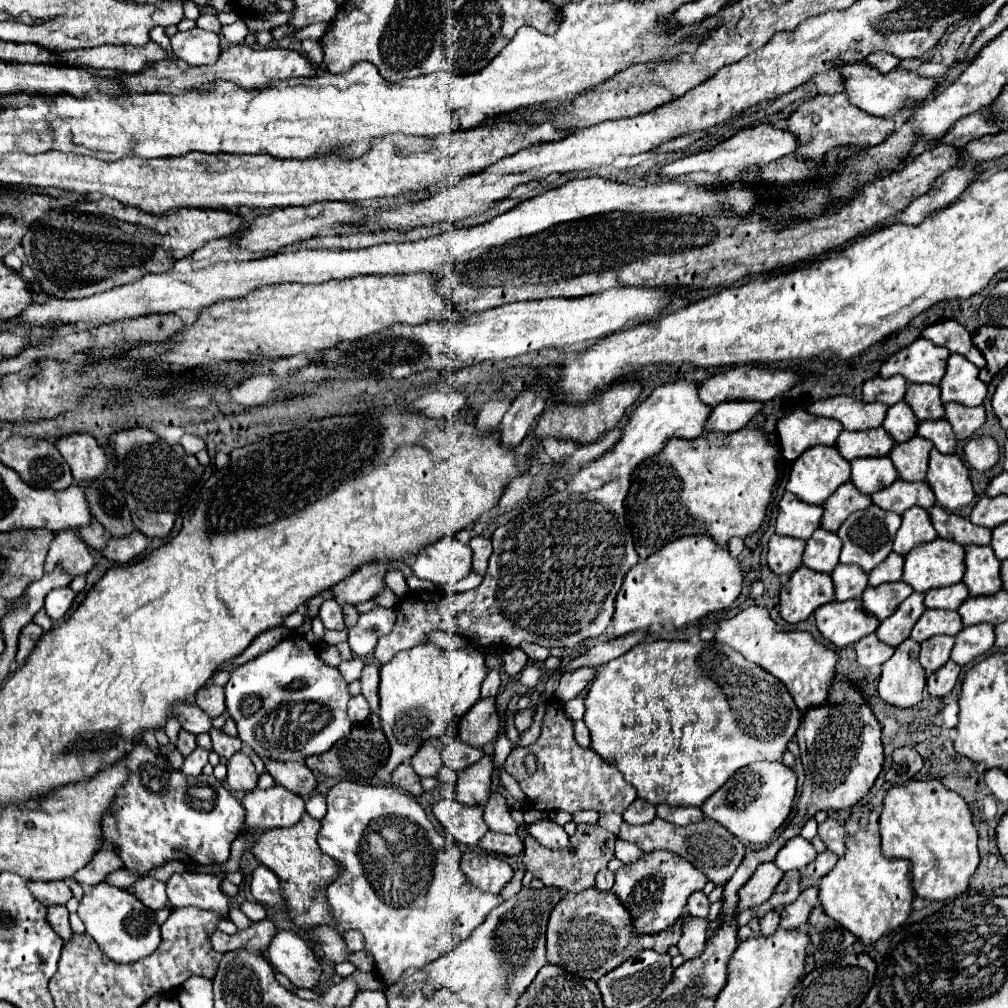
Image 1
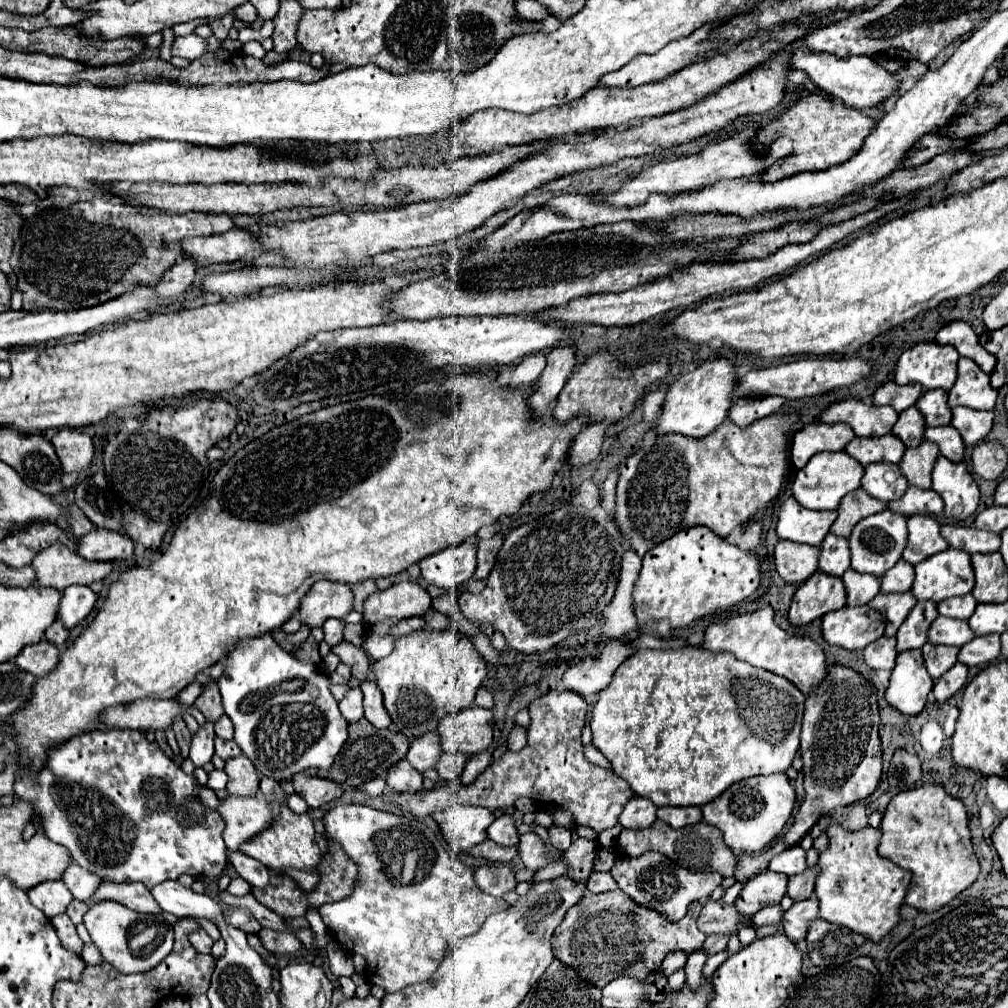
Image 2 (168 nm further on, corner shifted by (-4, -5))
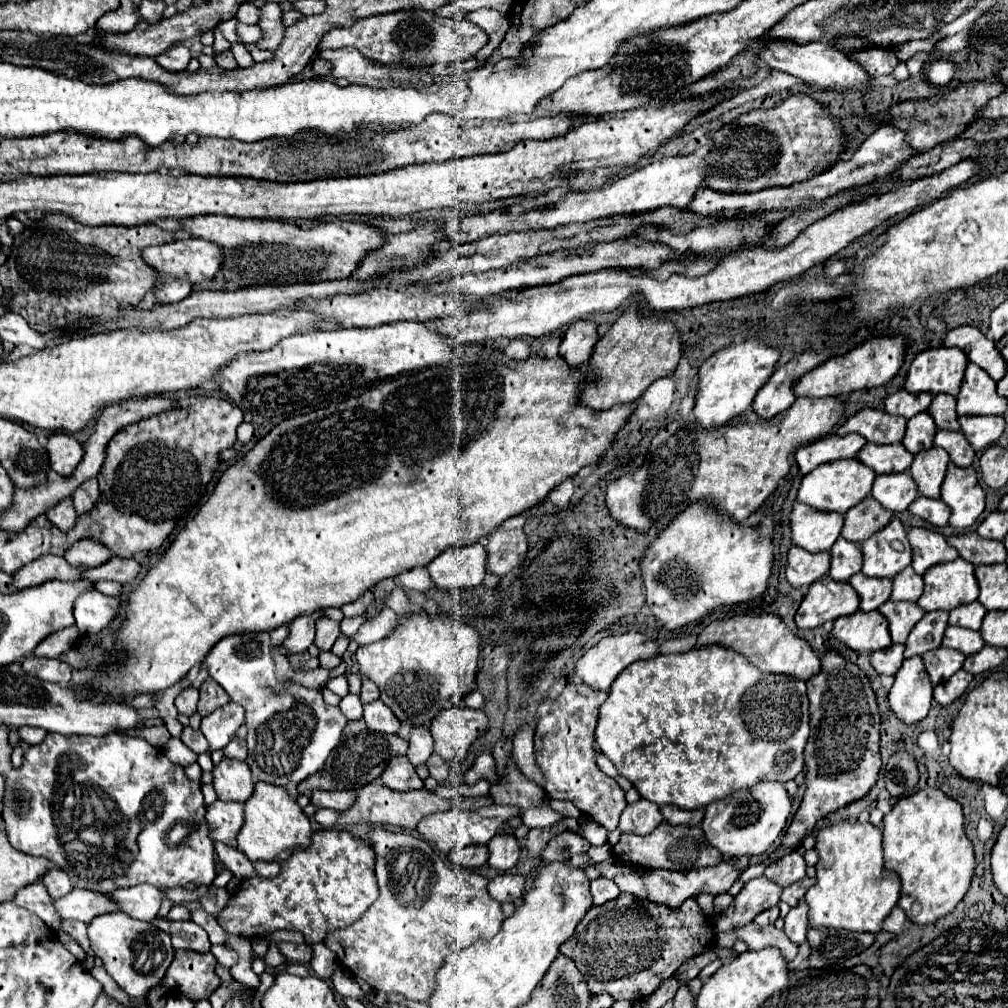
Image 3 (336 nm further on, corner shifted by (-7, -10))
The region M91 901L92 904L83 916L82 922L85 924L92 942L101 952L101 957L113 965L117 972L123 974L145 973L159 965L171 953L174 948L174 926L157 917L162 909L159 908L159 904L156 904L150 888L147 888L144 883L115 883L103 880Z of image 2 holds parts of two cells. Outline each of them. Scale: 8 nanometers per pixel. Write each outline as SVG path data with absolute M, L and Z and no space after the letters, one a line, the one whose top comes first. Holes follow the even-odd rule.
M103 880L96 889L92 902L117 901L139 913L157 915L162 912L156 904L150 888L141 882L115 883Z
M117 901L92 902L87 913L83 916L82 922L101 953L101 957L114 969L123 974L145 973L159 965L174 948L174 926L167 921L163 922L157 915L143 914L122 905Z

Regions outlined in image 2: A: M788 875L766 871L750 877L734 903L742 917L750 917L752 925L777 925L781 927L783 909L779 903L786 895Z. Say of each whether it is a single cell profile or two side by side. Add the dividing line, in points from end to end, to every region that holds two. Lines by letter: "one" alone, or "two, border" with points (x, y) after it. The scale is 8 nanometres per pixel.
A: two, border (778, 904), (765, 906), (749, 916)

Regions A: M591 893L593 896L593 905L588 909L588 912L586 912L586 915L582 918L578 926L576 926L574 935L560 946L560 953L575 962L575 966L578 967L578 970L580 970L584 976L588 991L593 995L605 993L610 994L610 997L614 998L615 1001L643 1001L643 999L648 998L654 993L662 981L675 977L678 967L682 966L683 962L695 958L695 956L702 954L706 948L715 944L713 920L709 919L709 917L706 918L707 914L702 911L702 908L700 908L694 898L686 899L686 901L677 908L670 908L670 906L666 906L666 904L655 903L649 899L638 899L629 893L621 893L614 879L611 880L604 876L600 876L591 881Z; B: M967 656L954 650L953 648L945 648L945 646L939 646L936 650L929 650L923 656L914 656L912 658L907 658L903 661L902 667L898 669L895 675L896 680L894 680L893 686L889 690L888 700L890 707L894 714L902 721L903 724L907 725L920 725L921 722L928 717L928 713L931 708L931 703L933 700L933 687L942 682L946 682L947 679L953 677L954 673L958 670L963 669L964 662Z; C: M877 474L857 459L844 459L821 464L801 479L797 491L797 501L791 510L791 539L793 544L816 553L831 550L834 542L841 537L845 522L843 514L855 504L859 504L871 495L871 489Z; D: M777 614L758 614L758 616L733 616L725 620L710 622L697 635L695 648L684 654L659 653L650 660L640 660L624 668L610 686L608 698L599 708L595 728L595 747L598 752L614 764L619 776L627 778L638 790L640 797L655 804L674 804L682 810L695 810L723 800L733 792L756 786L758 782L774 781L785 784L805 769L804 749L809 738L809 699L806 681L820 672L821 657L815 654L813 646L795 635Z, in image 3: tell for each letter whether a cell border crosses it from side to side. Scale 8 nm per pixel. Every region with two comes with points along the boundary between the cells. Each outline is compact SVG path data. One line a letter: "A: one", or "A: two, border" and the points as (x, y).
A: two, border (620, 892), (613, 899), (599, 905), (592, 905)
B: two, border (921, 656), (926, 673), (933, 686)
C: two, border (797, 501), (802, 501), (824, 511), (837, 511), (842, 515)
D: two, border (695, 648), (709, 644), (721, 644), (741, 653), (761, 671), (793, 675), (805, 681)

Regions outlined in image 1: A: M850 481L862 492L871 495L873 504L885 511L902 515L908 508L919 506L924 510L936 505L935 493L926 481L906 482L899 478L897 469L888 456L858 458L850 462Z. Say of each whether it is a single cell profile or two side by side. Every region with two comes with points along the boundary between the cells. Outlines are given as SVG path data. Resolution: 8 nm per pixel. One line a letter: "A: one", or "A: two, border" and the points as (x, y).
A: two, border (898, 477), (888, 486), (875, 491), (871, 495)

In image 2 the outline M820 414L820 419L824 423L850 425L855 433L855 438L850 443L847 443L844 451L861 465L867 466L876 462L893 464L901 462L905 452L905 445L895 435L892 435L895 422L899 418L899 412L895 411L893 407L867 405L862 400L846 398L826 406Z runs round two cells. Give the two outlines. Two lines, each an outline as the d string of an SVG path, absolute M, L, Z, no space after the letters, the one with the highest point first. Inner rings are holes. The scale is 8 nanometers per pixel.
M846 398L822 410L820 419L827 424L850 425L856 437L879 437L892 434L899 412L890 406L867 405L862 400Z
M892 434L871 438L855 436L844 451L863 466L876 462L899 464L905 445Z

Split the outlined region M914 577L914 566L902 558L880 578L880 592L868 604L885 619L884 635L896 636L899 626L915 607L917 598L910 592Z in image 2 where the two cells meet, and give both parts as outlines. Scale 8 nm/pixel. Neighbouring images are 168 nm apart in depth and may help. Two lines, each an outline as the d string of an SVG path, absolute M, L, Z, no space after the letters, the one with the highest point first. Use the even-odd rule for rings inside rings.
M899 559L891 570L883 575L880 585L880 593L903 593L911 590L914 581L914 566L907 561Z
M910 591L903 593L878 593L869 601L869 607L881 613L885 619L884 635L896 636L899 626L905 621L911 609L915 607L917 598Z

